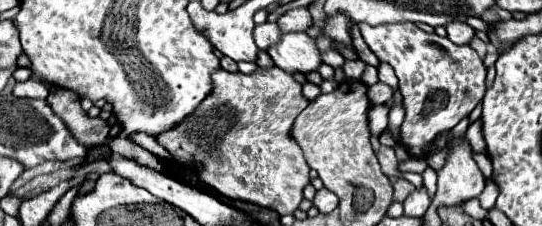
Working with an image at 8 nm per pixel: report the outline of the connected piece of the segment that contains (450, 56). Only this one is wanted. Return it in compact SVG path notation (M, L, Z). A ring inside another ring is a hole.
M359 23L361 37L381 63L389 63L399 79L405 121L401 139L411 155L423 155L423 147L441 131L451 131L463 115L469 115L485 93L485 65L469 45L455 45L447 37L421 31L415 23L367 25Z

